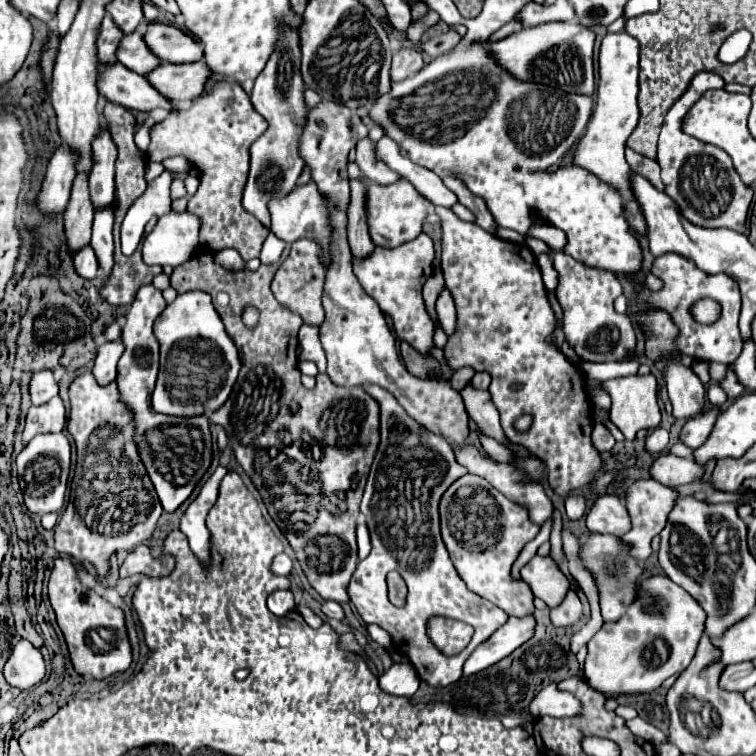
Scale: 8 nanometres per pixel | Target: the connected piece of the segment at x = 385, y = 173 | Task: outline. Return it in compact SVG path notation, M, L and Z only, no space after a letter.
M369 137L359 141L359 145L357 145L357 165L363 173L363 177L367 177L369 181L373 181L377 185L391 185L401 179L395 171L391 171L387 165L383 165L379 159L375 159L375 145L373 145L373 141L369 141Z

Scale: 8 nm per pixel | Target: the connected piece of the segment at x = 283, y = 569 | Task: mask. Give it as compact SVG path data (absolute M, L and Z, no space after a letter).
M285 553L277 555L277 557L273 559L273 565L271 565L273 573L277 573L277 575L289 575L291 567L293 567L293 563L291 563L291 559L289 559Z

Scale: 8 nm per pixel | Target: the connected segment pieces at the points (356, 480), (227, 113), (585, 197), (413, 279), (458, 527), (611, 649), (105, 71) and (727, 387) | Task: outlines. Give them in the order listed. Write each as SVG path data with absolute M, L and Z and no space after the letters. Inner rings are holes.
M289 249L283 251L275 265L261 265L251 273L225 271L213 263L211 251L199 251L173 269L171 287L177 293L193 289L227 293L229 301L227 305L217 305L217 313L225 323L225 331L239 347L243 365L231 397L219 413L211 415L211 421L227 431L235 459L259 489L269 515L275 517L277 527L285 533L311 587L323 599L341 599L341 603L347 603L347 585L359 563L355 541L359 501L379 449L379 403L363 387L335 387L325 373L317 375L315 389L303 387L297 355L293 355L297 331L303 321L289 307L281 305L271 291L275 271L287 255ZM219 273L225 277L215 277ZM247 307L259 311L255 329L243 323ZM287 459L303 467L309 479Z
M219 81L209 93L193 101L187 111L171 111L161 123L151 127L151 145L147 149L149 161L163 161L171 155L183 155L199 169L199 189L189 199L187 211L201 221L199 243L205 249L217 251L233 247L243 261L259 257L261 243L269 235L259 219L241 207L241 193L249 173L249 147L257 141L259 133L267 131L267 121L259 117L249 95L237 83Z
M567 165L555 173L531 173L523 177L525 201L531 209L541 211L543 219L567 235L563 251L591 267L601 267L611 273L635 273L641 267L641 249L635 233L625 221L623 201L613 187L607 187L583 167Z
M421 233L417 239L405 243L403 247L395 247L395 249L375 247L371 257L363 261L353 259L353 271L359 283L363 285L365 293L377 301L381 311L391 317L395 335L415 345L415 349L421 349L421 353L429 353L429 349L433 347L433 321L421 297L423 283L427 281L427 277L431 277L433 271L431 267L433 257L435 251L433 251L431 237Z
M463 475L441 497L441 535L451 555L451 561L465 581L465 585L477 595L489 599L501 607L507 615L533 613L533 593L525 583L511 579L511 565L527 541L539 533L539 525L533 525L525 507L509 501L491 483L475 475Z
M651 577L641 583L639 597L627 607L625 615L615 623L603 623L603 627L595 633L595 637L587 643L589 653L585 659L585 677L589 683L607 695L615 693L645 693L651 689L657 689L667 677L681 673L691 663L695 649L697 649L697 637L705 629L705 611L695 603L695 599L679 589L669 577Z
M97 63L99 95L111 103L133 111L151 111L155 107L171 109L171 103L159 95L143 75L133 73L121 63Z
M727 369L727 377L725 377L725 381L721 381L721 387L723 387L723 391L727 393L727 397L733 401L733 399L737 399L745 389L743 389L743 385L739 385L739 381L737 381L737 377L731 373L731 369Z

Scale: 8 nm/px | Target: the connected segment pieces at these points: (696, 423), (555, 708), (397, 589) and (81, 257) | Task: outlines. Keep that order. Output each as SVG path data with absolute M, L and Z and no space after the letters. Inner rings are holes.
M705 411L703 417L691 419L689 423L683 425L683 429L679 433L679 441L691 449L697 449L709 437L715 417L717 417L717 411Z
M547 685L533 701L531 701L533 715L551 715L551 717L573 717L579 713L579 701L567 691L557 691L557 685Z
M392 571L387 575L388 598L389 601L401 607L405 603L405 595L407 595L407 587L405 581L396 571Z
M91 247L81 249L77 253L73 265L75 265L75 273L81 275L83 279L95 279L95 275L97 275L97 259L95 259L95 253L93 253Z

